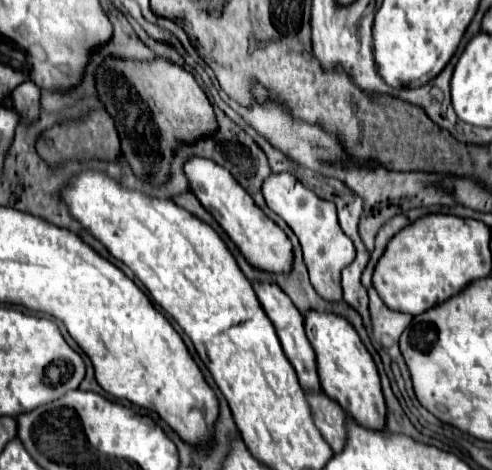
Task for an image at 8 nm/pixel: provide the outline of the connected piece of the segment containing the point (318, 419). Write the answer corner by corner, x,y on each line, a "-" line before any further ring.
306,390
306,400
308,400
316,428
320,430
324,440
330,444
330,448
338,454
338,450
342,450
346,442
344,410
336,400
328,398
324,392

